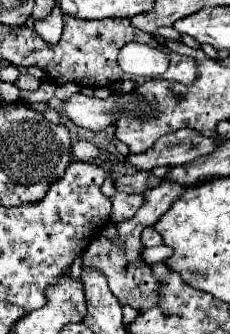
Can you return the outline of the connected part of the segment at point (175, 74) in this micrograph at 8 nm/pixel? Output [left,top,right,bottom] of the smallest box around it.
[163,50,199,86]

